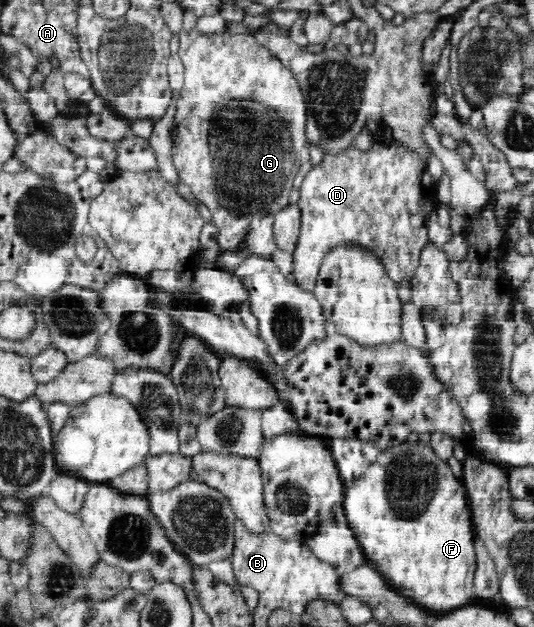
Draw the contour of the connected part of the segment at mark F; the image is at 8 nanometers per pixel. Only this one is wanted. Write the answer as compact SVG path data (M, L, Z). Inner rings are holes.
M404 441L398 446L394 446L382 450L376 461L371 463L362 477L359 477L350 483L350 487L346 489L346 497L344 497L344 513L348 517L348 524L350 525L360 548L362 549L366 563L376 569L379 574L388 582L390 587L399 593L402 597L408 599L416 606L434 611L448 611L448 609L458 610L458 607L466 605L470 601L470 597L474 596L474 579L476 571L476 557L474 557L473 547L473 523L471 522L471 513L466 499L466 492L461 481L456 480L445 460L440 459L430 446L424 446L420 441L413 444L408 444Z

